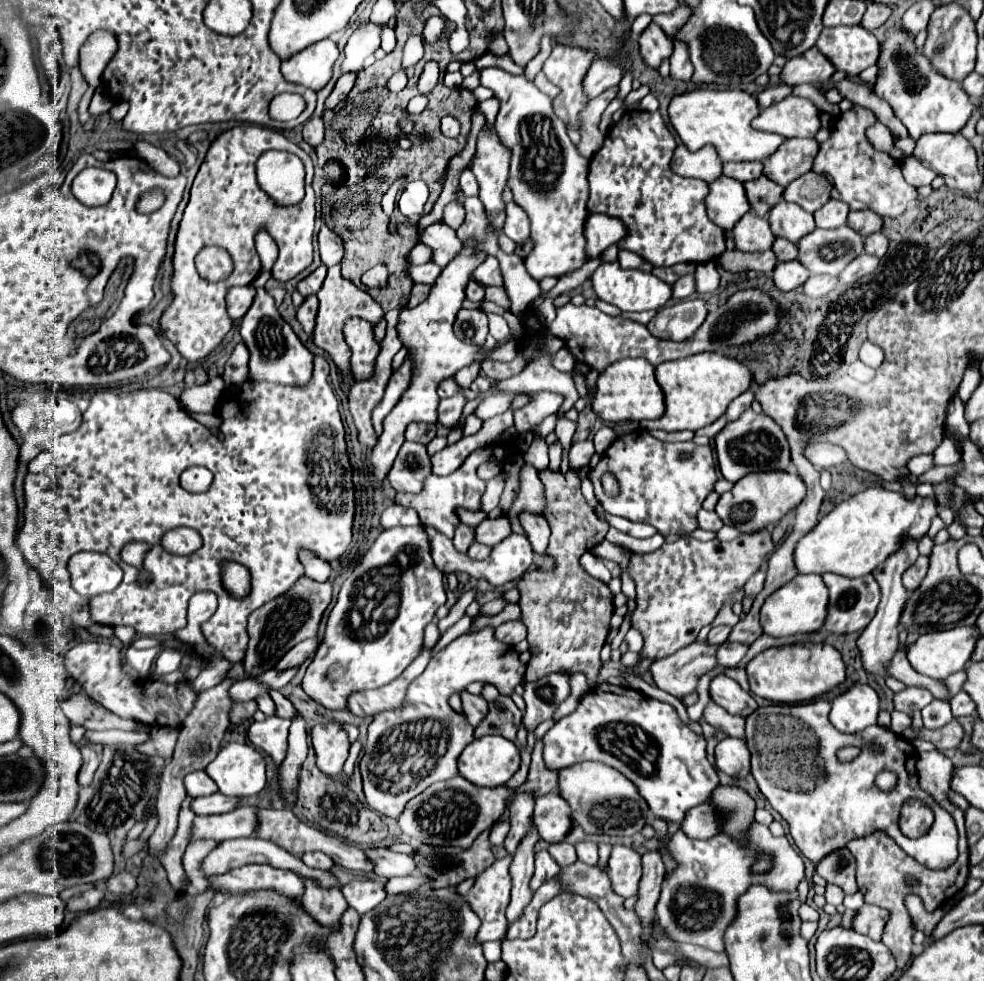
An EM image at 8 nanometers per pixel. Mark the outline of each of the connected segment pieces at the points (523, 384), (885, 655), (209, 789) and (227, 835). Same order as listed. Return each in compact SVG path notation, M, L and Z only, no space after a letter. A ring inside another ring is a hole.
M558 337L550 339L544 349L544 355L540 355L540 359L536 359L536 363L530 363L516 377L496 381L498 391L540 391L540 389L558 391L566 397L564 405L557 412L557 419L562 418L568 409L572 409L572 405L578 401L578 393L576 393L572 375L560 373L552 365L552 355L556 351L560 351L560 347L562 347L562 341Z
M904 541L902 549L896 551L890 559L886 559L880 567L876 567L876 571L872 571L874 579L878 581L880 589L882 589L882 601L878 605L878 611L874 615L874 619L870 621L870 625L860 633L858 637L858 649L860 649L860 657L862 657L862 665L866 669L866 673L874 673L880 677L890 677L888 673L888 663L894 657L898 645L898 625L900 625L900 611L904 609L904 603L908 601L908 591L902 585L902 575L908 567L912 567L912 563L918 559L918 549L916 543L912 541Z
M194 771L194 773L186 775L184 787L190 797L204 797L204 795L212 795L218 791L216 783L204 771Z
M240 805L230 813L208 815L194 819L194 835L192 839L236 839L236 837L252 837L258 827L258 807L256 805Z

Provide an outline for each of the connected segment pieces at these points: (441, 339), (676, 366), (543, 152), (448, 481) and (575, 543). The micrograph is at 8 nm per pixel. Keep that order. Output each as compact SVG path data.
M466 239L462 243L460 253L456 255L456 259L452 259L440 273L440 279L436 279L436 283L430 289L430 295L426 301L422 301L418 307L414 309L404 309L400 313L400 323L398 323L398 335L400 341L404 343L404 347L408 347L412 361L414 361L414 375L410 381L408 391L402 395L402 399L398 401L398 405L392 409L392 413L388 413L388 417L384 419L384 431L378 439L378 445L372 451L372 465L374 465L374 473L378 479L384 479L386 473L390 471L402 443L404 443L404 431L412 421L424 421L424 423L438 423L436 419L436 407L438 407L438 395L436 395L436 387L442 379L446 377L454 377L456 371L460 371L462 367L474 363L474 361L482 361L486 357L496 359L496 361L512 361L516 357L518 347L514 343L506 343L502 349L498 351L490 351L488 347L468 347L466 343L462 343L460 339L454 337L452 325L454 319L458 315L458 311L462 309L462 301L466 299L464 295L464 287L470 281L472 271L482 265L486 261L488 255L484 255L484 251L478 249L478 241L476 239Z
M706 351L700 355L692 355L688 359L660 363L656 367L656 379L664 391L666 413L656 421L642 421L640 427L648 431L654 431L654 429L698 431L700 427L710 425L716 419L720 419L726 413L728 403L732 403L732 399L736 399L738 395L750 389L754 375L742 361L714 353L714 351L710 353Z
M486 67L480 69L480 85L494 91L494 97L500 101L500 111L496 117L496 133L500 141L512 151L510 159L510 175L508 187L512 189L514 203L526 211L530 217L530 239L534 243L532 251L524 259L528 273L540 281L542 277L560 277L568 271L578 269L586 263L584 255L584 223L588 217L586 199L588 199L588 165L590 161L582 157L576 145L570 141L566 133L564 121L552 111L552 99L536 89L534 83L526 81L524 75L510 75L500 67Z
M498 443L498 445L484 445L478 447L476 451L472 451L466 459L466 463L462 467L458 467L456 473L440 477L440 475L430 475L424 483L424 489L416 495L410 493L398 493L396 495L396 503L404 505L404 507L412 507L416 509L422 525L430 525L436 527L436 531L440 531L442 535L446 535L448 539L452 539L456 523L460 525L460 517L458 517L458 509L470 509L470 511L480 511L482 507L482 493L484 493L484 479L478 477L478 467L486 461L506 461L512 455L512 445L510 443Z
M544 469L540 479L548 499L546 515L552 529L546 551L556 559L556 569L552 573L540 569L528 571L518 581L518 605L522 609L520 621L528 627L528 643L532 651L532 659L528 661L526 669L526 681L538 681L552 671L582 671L594 685L602 667L600 649L606 644L610 633L610 617L614 613L614 605L610 587L604 581L590 577L582 569L580 557L584 551L590 551L604 541L608 523L600 521L594 509L586 503L576 471L560 475Z

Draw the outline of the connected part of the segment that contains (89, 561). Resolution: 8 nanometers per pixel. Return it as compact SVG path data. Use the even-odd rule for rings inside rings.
M96 551L76 553L68 561L72 587L82 597L112 591L122 581L122 569L108 555Z

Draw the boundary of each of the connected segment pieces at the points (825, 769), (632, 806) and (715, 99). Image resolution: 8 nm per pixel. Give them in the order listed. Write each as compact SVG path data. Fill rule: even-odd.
M816 699L800 705L758 707L746 717L746 745L752 755L752 775L764 797L788 823L790 835L802 855L812 863L820 863L824 855L846 847L848 841L884 831L918 863L930 869L950 867L958 857L956 823L952 815L920 787L916 749L912 743L882 725L872 725L856 735L840 733L836 727L832 727L828 713L830 701ZM868 741L880 745L882 751L874 755L862 753L852 761L838 759L836 753L842 747L864 747ZM808 751L812 751L814 757L806 757ZM774 767L784 767L786 771L774 773ZM880 771L894 771L898 775L898 785L890 793L884 793L874 785L874 777ZM908 797L922 799L928 807L932 807L936 819L934 827L930 829L930 839L906 839L900 833L900 805Z
M584 761L558 769L558 793L564 795L566 803L570 803L572 821L578 823L586 835L630 837L640 833L646 825L648 805L640 799L636 787L620 775L620 771L608 767L606 763Z
M692 89L676 95L668 105L674 131L690 151L714 145L722 161L762 161L784 141L780 135L754 131L750 121L760 113L756 97L742 89Z

